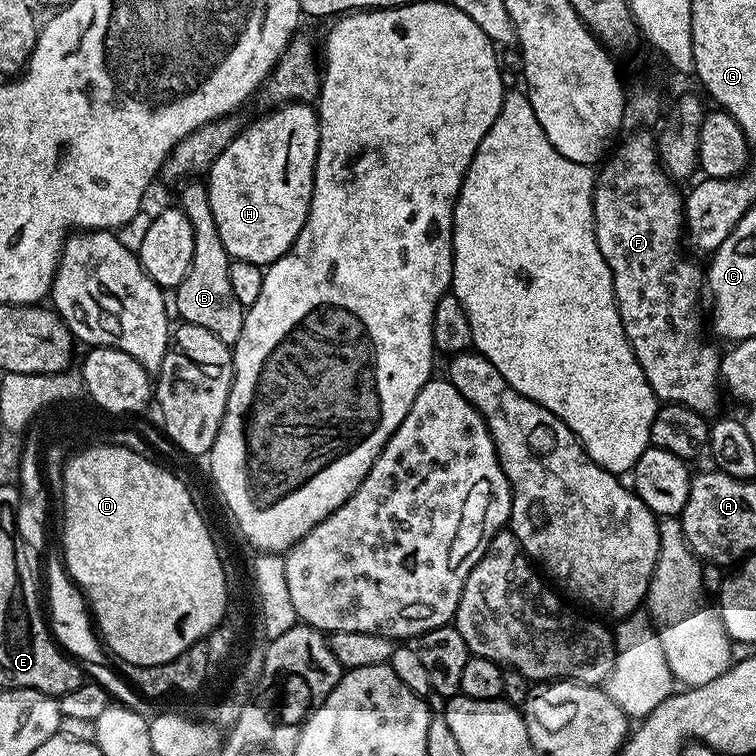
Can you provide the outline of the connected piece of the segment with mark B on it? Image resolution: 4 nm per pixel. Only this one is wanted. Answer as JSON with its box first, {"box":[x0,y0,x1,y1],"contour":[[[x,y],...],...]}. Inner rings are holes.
{"box":[174,178,246,346],"contour":[[[192,178],[184,186],[178,206],[184,211],[186,218],[190,218],[190,226],[194,230],[194,258],[186,278],[174,289],[179,319],[185,324],[202,326],[202,330],[210,330],[210,334],[217,336],[222,343],[235,346],[242,334],[246,310],[240,305],[238,298],[234,298],[234,290],[230,286],[230,257],[226,246],[222,246],[218,222],[214,222],[214,210],[210,210],[208,185]]]}

